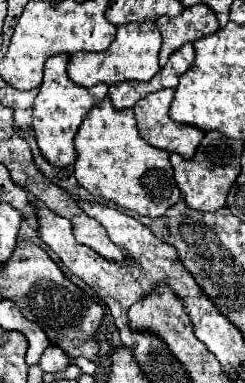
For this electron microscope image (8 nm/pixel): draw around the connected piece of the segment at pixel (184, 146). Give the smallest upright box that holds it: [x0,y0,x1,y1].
[134,88,204,158]

